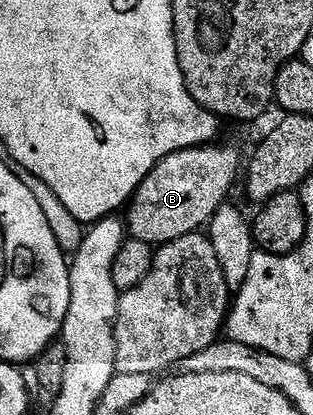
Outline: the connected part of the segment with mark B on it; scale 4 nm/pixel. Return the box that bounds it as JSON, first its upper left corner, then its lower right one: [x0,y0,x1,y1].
[125,144,241,248]

